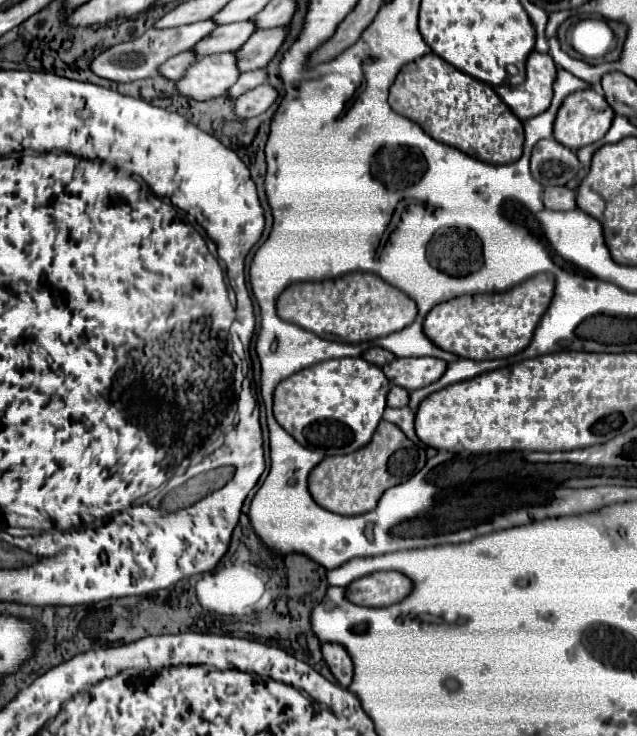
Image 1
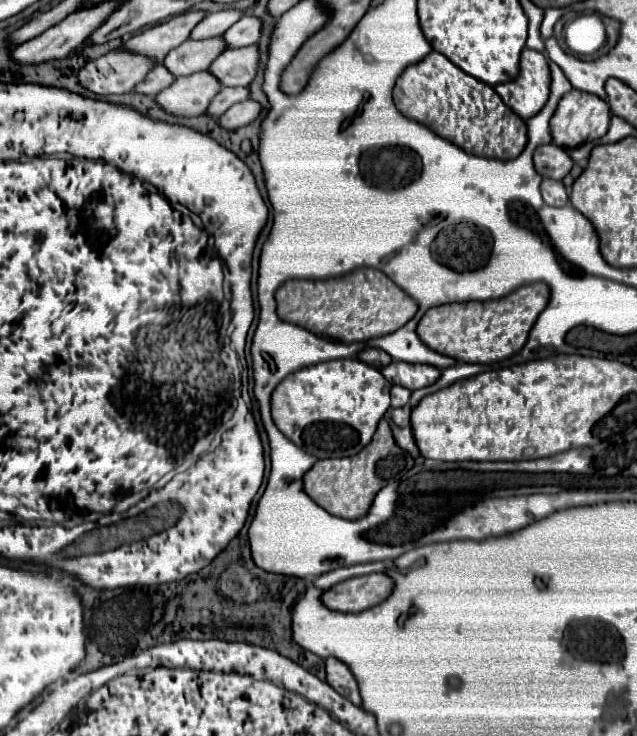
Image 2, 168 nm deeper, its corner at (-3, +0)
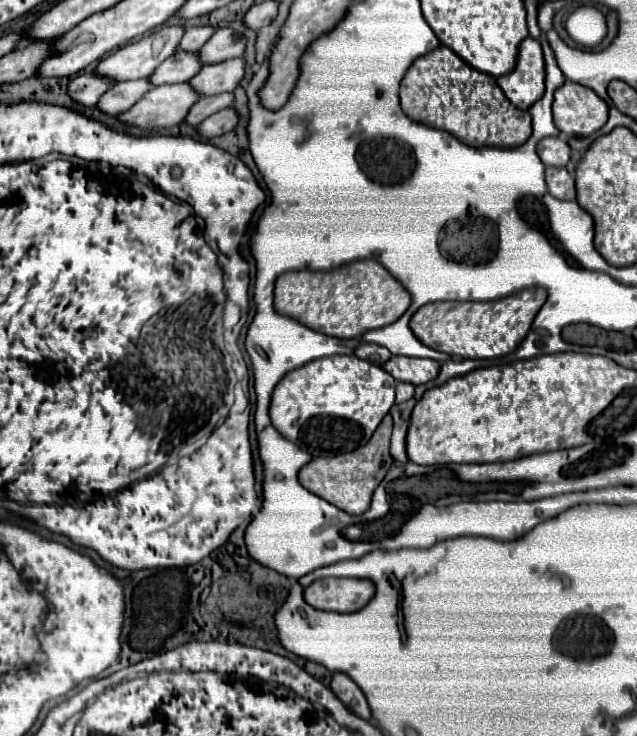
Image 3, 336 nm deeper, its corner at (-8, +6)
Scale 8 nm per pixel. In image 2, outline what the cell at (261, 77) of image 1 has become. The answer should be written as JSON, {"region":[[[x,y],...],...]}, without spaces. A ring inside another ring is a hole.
{"region":[[[248,86],[246,88],[222,88],[216,98],[212,100],[210,108],[208,108],[208,114],[212,116],[222,116],[232,104],[238,104],[242,100],[246,100],[250,96],[250,90]]]}

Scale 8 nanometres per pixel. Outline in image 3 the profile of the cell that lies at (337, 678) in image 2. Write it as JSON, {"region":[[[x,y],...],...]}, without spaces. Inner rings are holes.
{"region":[[[333,674],[333,680],[331,680],[331,690],[333,694],[353,712],[357,714],[359,718],[363,720],[371,720],[371,710],[369,710],[369,704],[363,696],[363,692],[359,690],[359,686],[345,674]]]}

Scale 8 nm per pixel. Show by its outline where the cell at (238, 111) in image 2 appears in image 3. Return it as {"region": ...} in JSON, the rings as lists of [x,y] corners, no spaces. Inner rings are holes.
{"region":[[[225,108],[225,110],[215,112],[207,120],[203,120],[197,126],[197,132],[203,138],[213,138],[213,136],[221,136],[221,134],[231,132],[235,126],[237,126],[237,114],[235,114],[235,110],[233,108]]]}

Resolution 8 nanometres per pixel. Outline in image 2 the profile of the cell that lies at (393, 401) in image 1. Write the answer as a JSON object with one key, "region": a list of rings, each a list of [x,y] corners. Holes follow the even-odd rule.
{"region":[[[392,386],[392,408],[398,408],[398,406],[406,406],[408,404],[408,398],[410,398],[410,390],[408,388],[402,388],[402,386]]]}

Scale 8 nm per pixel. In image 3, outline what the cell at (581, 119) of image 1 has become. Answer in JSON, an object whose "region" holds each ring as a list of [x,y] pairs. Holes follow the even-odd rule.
{"region":[[[565,82],[555,90],[555,126],[565,136],[591,136],[607,122],[607,104],[587,86]]]}

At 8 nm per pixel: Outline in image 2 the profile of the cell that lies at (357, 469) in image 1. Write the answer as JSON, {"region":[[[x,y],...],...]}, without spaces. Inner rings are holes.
{"region":[[[382,418],[376,430],[376,436],[364,448],[364,452],[358,452],[352,458],[328,458],[318,460],[306,474],[304,474],[304,490],[306,494],[322,506],[326,512],[340,516],[340,518],[362,518],[368,514],[368,508],[372,506],[372,500],[376,492],[390,482],[402,480],[404,474],[414,466],[414,460],[408,456],[406,450],[402,450],[388,426],[388,422]]]}

